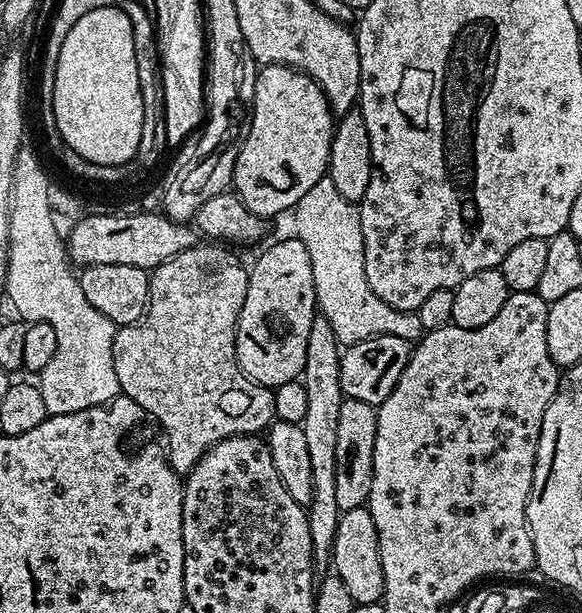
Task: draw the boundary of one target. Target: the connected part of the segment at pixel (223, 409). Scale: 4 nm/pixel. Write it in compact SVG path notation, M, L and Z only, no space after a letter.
M198 243L192 245L187 251L167 259L162 265L152 270L149 279L149 307L144 317L133 325L122 325L118 328L113 340L113 358L115 359L115 375L119 375L119 387L124 396L135 399L139 403L142 414L154 417L161 424L161 429L165 432L163 448L169 458L169 466L178 475L188 475L199 463L199 459L215 443L219 443L228 437L243 437L246 435L257 435L268 430L275 420L273 410L274 390L268 389L266 385L257 385L239 367L237 362L237 316L239 311L243 311L243 299L247 299L247 283L249 282L249 269L235 254L232 248L221 243Z

